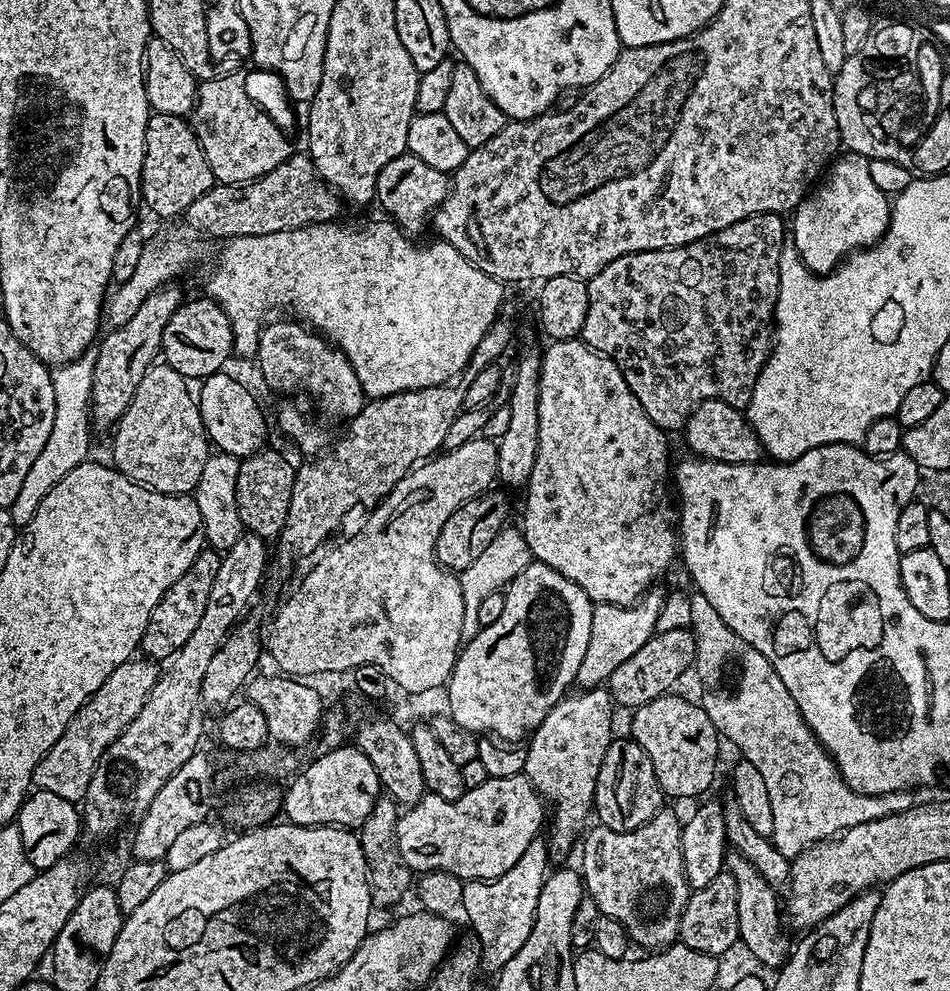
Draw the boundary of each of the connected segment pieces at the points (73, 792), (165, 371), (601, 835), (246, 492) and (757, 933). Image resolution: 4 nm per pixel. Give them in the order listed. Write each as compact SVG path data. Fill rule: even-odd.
M133 658L128 660L102 686L98 686L87 702L70 718L66 730L62 730L62 738L50 746L48 753L34 766L32 788L41 792L58 794L58 798L66 798L73 802L83 801L86 790L90 786L90 778L102 758L102 754L138 718L138 710L146 706L146 698L156 684L158 668L147 658Z
M157 362L138 382L138 390L130 406L116 421L112 436L112 460L117 472L129 476L135 484L164 492L167 496L182 496L195 493L198 478L202 478L202 466L206 466L210 455L208 431L204 428L197 397L188 389L189 381L170 365Z
M664 806L654 814L654 818L650 818L650 822L629 832L615 832L603 826L595 827L589 827L583 837L584 857L581 858L579 867L582 869L587 895L598 906L600 915L617 920L628 932L629 941L633 945L641 944L648 948L644 950L660 950L673 943L680 935L682 910L690 891L680 845L681 817L676 817L668 806Z
M271 446L255 452L253 456L246 456L240 460L238 470L238 518L242 518L245 529L258 534L266 542L275 541L280 531L286 526L286 514L290 514L290 494L294 494L294 478L297 465L291 464L280 452L275 452Z
M729 851L724 857L724 866L734 878L738 886L738 930L740 931L739 943L748 947L748 952L760 964L765 964L771 970L783 968L784 961L790 955L790 940L784 933L785 921L782 919L782 900L778 897L777 889L746 862L742 854Z

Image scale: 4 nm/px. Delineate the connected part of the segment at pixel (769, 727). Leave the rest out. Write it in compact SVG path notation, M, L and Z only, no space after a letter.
M693 591L690 595L691 629L696 635L696 663L694 672L697 672L708 684L716 684L724 676L724 667L727 664L736 663L740 667L740 677L736 680L736 689L733 692L708 692L702 699L702 707L706 714L710 714L710 722L714 722L717 732L725 741L728 740L740 751L739 755L749 760L762 774L766 782L766 791L770 794L770 807L774 809L774 830L771 834L772 845L790 862L797 856L801 856L811 844L821 844L824 840L830 840L845 832L847 828L862 826L862 822L877 820L883 816L889 816L895 812L905 812L913 807L913 793L891 792L885 796L867 796L861 792L855 792L852 787L842 778L842 774L836 769L835 762L828 755L827 750L818 742L818 738L810 730L810 726L802 718L794 698L790 698L790 690L778 678L778 670L765 656L758 654L726 622L714 606L704 595Z

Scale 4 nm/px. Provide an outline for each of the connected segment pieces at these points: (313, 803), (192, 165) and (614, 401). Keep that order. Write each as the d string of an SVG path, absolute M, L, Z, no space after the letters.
M341 746L321 751L321 756L305 770L288 792L282 796L282 812L289 824L318 826L327 824L337 828L358 830L370 810L374 810L377 800L381 799L382 789L374 765L362 750L355 746Z
M152 112L146 126L144 169L140 179L143 207L148 207L156 216L183 217L190 202L202 198L202 194L206 194L206 190L210 190L213 183L206 154L191 123L183 116Z
M579 338L573 340L553 340L548 344L548 346L548 349L543 349L540 358L540 389L538 390L538 454L534 458L534 470L530 474L530 478L526 485L526 493L528 492L528 497L524 500L524 524L522 523L522 531L526 538L526 546L532 551L533 561L550 566L554 570L558 570L558 574L570 578L570 582L577 584L580 589L590 597L593 605L634 605L649 588L653 587L653 585L659 581L656 579L658 579L659 576L671 566L672 559L674 559L675 556L677 559L678 556L678 508L674 503L673 493L670 491L670 464L668 468L669 437L658 426L654 426L654 422L650 422L650 418L646 418L646 414L642 410L642 402L638 402L638 398L634 398L630 386L626 386L626 378L622 378L622 370L618 370L618 366L613 360L606 358L600 352L596 352Z

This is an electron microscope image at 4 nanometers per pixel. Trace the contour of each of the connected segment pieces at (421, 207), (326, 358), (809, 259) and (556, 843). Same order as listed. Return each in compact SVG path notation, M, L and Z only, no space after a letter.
M405 154L398 158L390 158L386 166L382 166L376 179L377 205L384 207L384 212L389 221L395 224L401 232L409 237L419 237L419 232L429 227L432 213L448 196L450 187L449 173L442 170L434 170L434 166L426 166L422 158Z
M287 319L265 323L260 329L254 363L260 367L265 382L276 392L296 392L301 388L328 420L354 419L364 408L366 397L354 366L350 366L350 358L311 327Z
M845 151L837 155L828 165L827 175L791 213L790 244L798 250L810 271L817 274L834 272L853 252L870 248L884 237L892 216L890 197L874 186L868 162L868 157L857 152Z
M593 686L573 691L553 706L527 741L523 775L531 780L549 805L556 804L556 809L550 812L552 837L548 840L548 848L556 856L566 855L576 835L578 840L589 823L588 816L590 820L596 799L598 770L602 770L602 758L606 758L606 750L614 739L612 711L612 695L607 687Z

